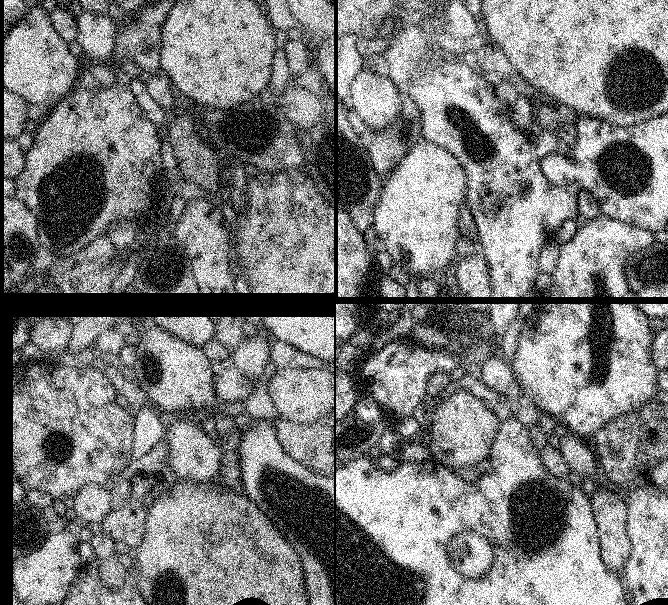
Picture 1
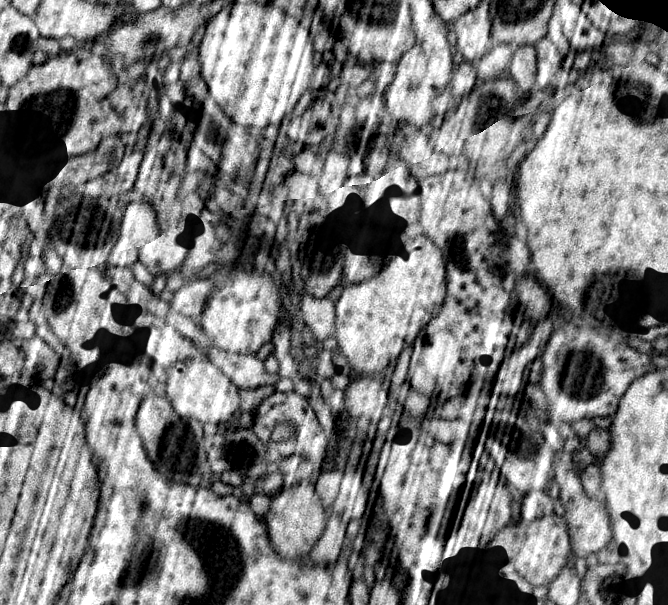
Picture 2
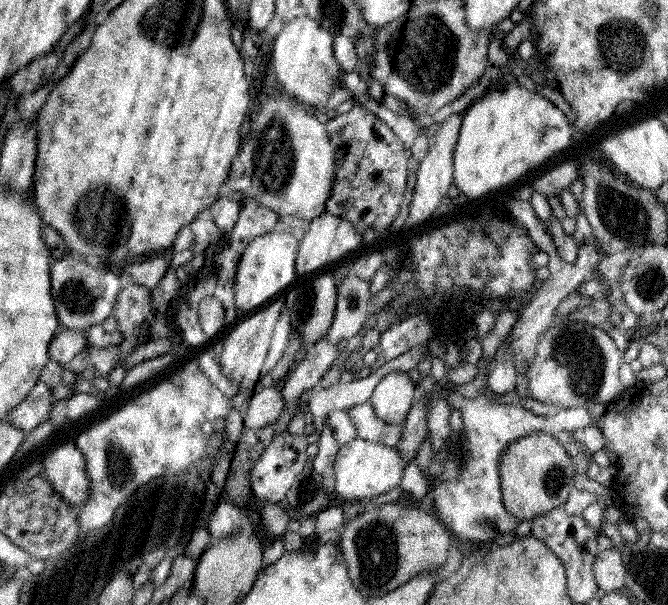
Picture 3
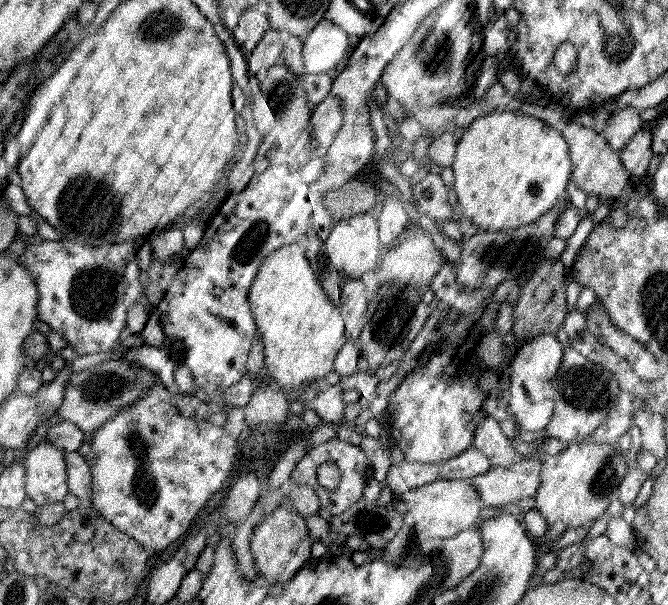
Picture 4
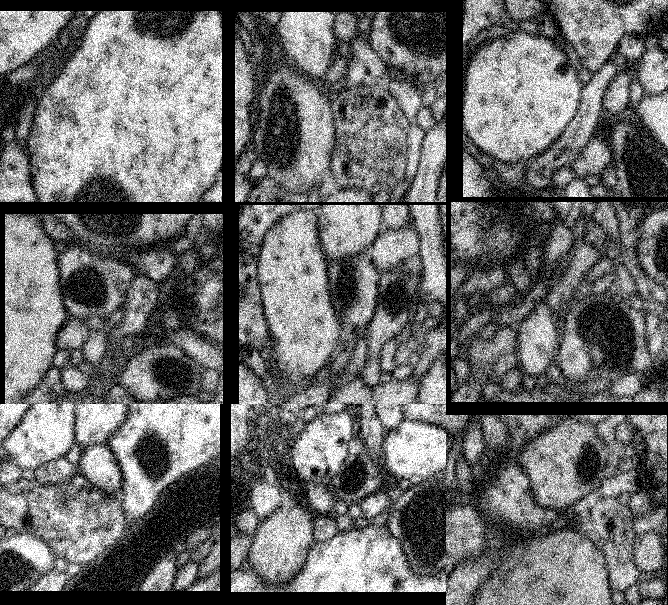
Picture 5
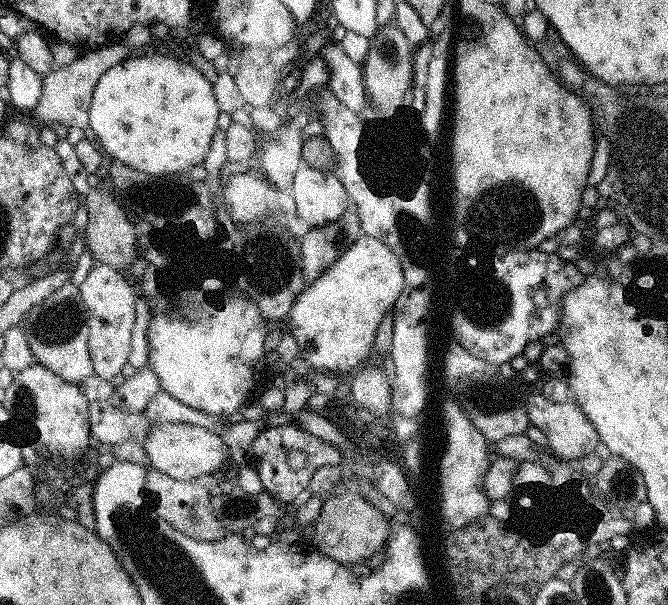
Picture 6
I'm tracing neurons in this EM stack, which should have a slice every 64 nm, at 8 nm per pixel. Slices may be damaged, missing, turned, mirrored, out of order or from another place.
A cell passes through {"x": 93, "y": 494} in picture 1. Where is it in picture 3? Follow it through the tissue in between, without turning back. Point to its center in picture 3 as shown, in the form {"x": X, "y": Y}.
{"x": 608, "y": 574}

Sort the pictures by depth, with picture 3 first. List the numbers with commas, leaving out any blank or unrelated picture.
3, 5, 2, 4, 6, 1

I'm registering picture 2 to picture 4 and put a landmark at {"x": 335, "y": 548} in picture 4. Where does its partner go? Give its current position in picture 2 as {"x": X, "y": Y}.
{"x": 250, "y": 491}

